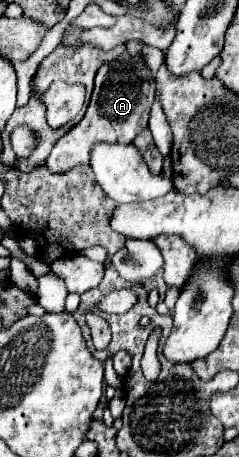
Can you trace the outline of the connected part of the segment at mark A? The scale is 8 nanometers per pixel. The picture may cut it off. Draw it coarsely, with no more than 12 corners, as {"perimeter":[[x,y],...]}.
{"perimeter":[[124,52],[102,64],[84,118],[54,144],[50,172],[88,164],[94,142],[148,126],[152,72]]}

